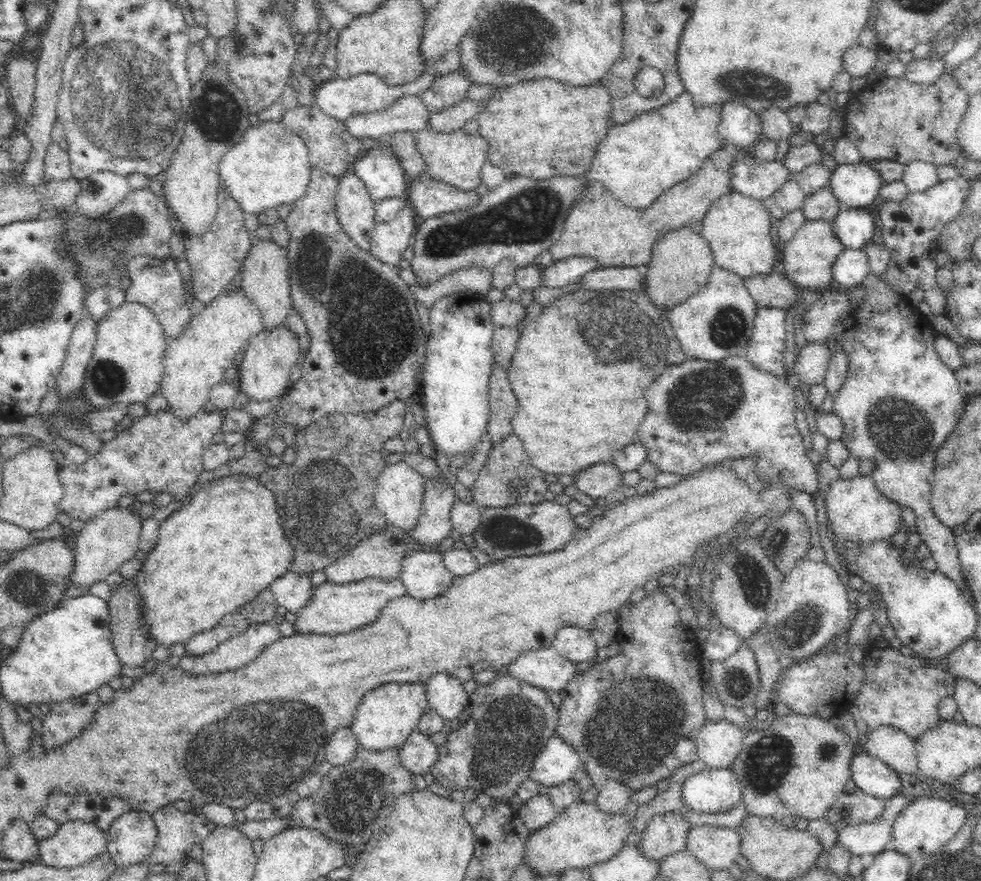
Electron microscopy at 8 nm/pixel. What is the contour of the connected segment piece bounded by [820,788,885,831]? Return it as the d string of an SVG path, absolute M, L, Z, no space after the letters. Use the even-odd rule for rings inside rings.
M860 789L842 791L823 814L823 820L833 825L834 831L875 821L885 809L885 799L866 794Z

